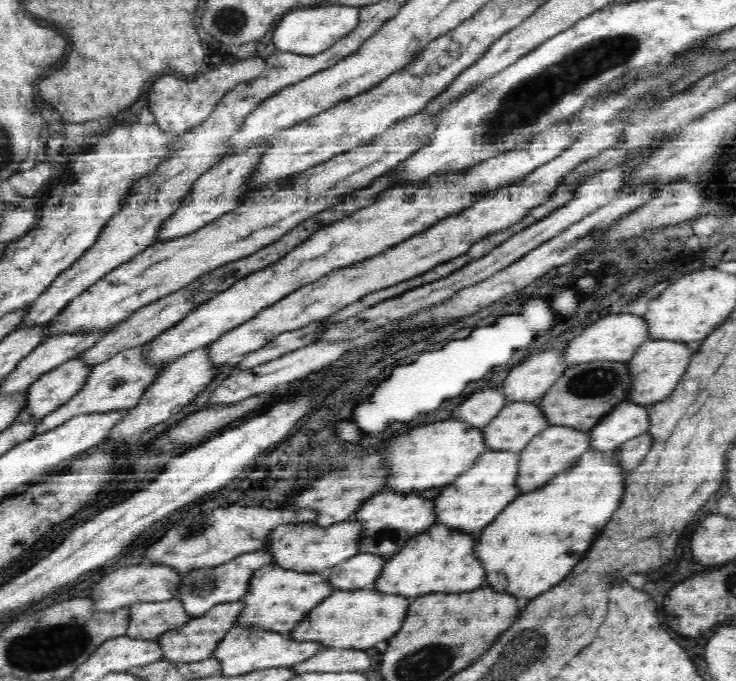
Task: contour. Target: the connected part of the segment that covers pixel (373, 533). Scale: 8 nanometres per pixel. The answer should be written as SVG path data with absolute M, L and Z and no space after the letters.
M389 490L367 497L355 510L352 520L358 522L362 528L359 534L359 552L382 559L386 558L386 554L392 556L394 552L402 550L410 538L414 538L420 532L426 532L437 522L430 499L425 499L420 494L395 493Z

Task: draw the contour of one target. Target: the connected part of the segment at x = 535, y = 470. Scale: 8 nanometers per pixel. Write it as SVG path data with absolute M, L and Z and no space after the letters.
M550 425L538 436L534 436L526 448L519 453L518 473L515 478L515 487L522 492L529 493L534 488L548 484L559 473L562 473L576 464L578 457L590 451L588 433L561 425Z

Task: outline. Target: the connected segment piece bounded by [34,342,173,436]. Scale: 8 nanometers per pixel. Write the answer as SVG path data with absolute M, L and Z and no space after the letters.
M143 342L141 345L131 345L130 348L112 355L104 362L93 367L93 372L86 380L86 384L77 395L72 396L62 407L56 408L44 418L40 418L41 424L37 428L38 436L48 429L54 429L58 425L65 424L71 417L80 416L83 413L110 412L113 409L133 408L140 402L141 396L153 386L153 383L160 378L161 372L170 362L154 362L148 356L148 348L153 342Z

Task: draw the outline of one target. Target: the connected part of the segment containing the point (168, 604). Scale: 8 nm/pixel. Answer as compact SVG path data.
M178 598L161 603L130 603L127 607L126 636L156 641L167 629L185 625L192 616L184 610Z

